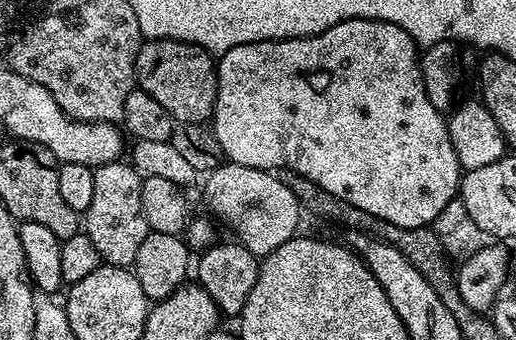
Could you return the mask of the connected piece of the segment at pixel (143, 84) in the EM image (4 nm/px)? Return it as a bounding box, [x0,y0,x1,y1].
[136,38,219,123]

